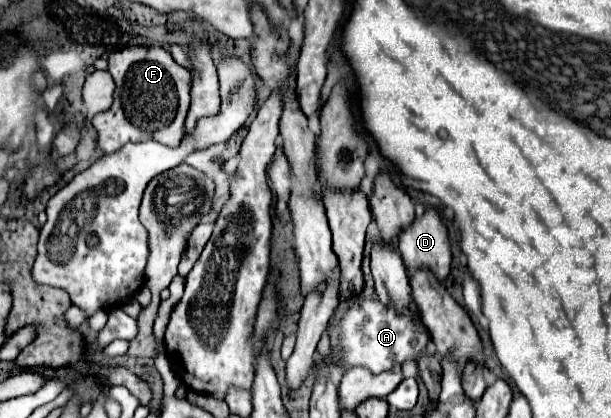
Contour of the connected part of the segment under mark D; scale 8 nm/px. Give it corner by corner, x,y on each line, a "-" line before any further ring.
430,207
422,217
416,217
408,227
404,227
398,235
398,251
408,269
426,265
438,281
444,281
450,271
452,251
448,229
440,213

